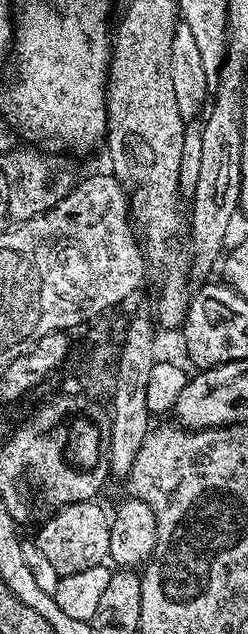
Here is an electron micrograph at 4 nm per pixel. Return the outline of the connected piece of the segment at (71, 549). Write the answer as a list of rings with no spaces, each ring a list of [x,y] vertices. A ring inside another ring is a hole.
[[[98,501],[70,503],[66,507],[59,507],[38,531],[36,542],[40,553],[48,557],[60,577],[68,573],[80,573],[80,569],[92,569],[98,563],[106,563],[110,554],[110,521],[111,516]]]

